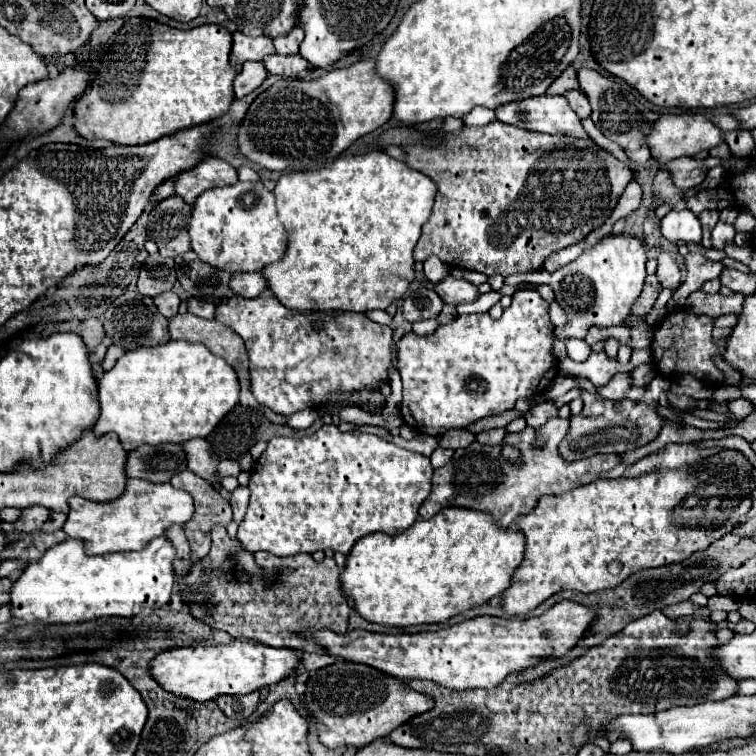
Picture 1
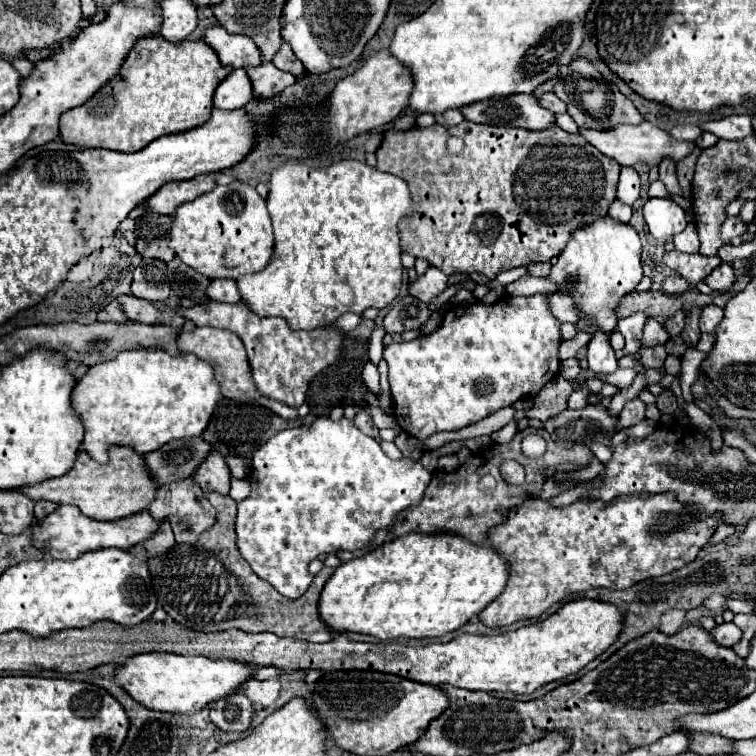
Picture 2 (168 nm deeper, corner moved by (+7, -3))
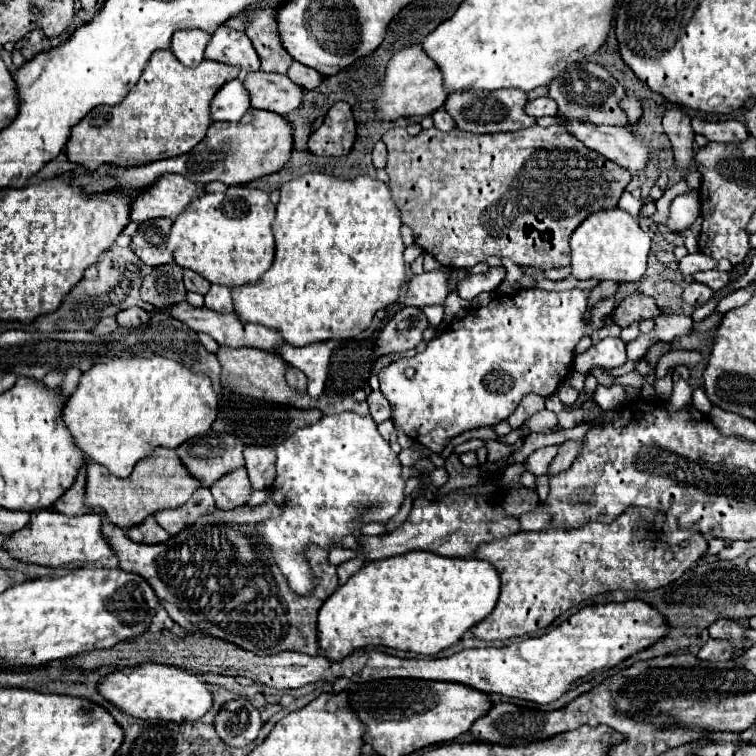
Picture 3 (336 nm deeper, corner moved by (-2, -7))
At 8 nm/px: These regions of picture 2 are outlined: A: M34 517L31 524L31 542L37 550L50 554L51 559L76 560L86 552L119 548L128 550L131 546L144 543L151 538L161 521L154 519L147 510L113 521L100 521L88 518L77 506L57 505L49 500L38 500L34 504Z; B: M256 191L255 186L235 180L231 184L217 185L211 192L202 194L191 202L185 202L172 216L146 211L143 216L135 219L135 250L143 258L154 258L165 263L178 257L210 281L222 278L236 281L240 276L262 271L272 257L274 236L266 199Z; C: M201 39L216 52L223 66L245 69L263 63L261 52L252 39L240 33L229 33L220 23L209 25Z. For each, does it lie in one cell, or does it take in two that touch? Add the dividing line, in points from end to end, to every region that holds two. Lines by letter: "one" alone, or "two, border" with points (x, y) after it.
A: two, border (59, 507), (41, 519), (34, 519)
B: two, border (172, 216), (169, 227), (168, 246), (175, 256)
C: one

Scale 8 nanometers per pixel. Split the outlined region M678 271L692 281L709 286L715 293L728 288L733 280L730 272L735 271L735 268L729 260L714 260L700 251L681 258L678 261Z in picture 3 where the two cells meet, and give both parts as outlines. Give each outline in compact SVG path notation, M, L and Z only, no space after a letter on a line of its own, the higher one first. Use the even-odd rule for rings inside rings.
M701 251L694 254L689 253L678 261L678 271L690 278L697 275L697 272L706 272L708 270L721 270L730 273L735 271L735 268L731 261L726 259L714 260Z
M721 270L697 272L697 275L693 275L691 279L692 281L700 282L701 284L705 284L705 286L709 286L714 293L726 290L733 280L730 273Z

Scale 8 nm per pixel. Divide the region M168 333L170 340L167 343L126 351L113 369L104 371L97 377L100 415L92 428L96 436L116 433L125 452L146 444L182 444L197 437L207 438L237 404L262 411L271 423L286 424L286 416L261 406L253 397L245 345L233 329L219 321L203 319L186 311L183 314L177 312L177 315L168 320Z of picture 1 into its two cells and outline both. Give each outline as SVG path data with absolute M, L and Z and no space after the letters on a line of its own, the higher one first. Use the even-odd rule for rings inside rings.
M186 311L183 314L177 312L177 315L174 315L168 320L168 333L170 339L202 344L206 349L211 351L211 353L214 353L215 356L222 357L236 372L240 386L240 405L242 405L242 407L262 411L264 416L271 423L286 424L286 416L277 414L269 408L261 406L261 404L255 400L255 397L253 397L250 389L248 357L245 345L241 336L237 335L233 329L230 329L227 325L219 323L219 321L203 319L203 317L198 317L197 315L193 315L193 313Z
M170 339L155 347L126 351L113 369L104 371L97 380L100 415L92 431L96 436L116 433L125 452L146 444L182 444L197 437L207 438L218 423L240 404L240 386L231 365L202 344L182 340Z

